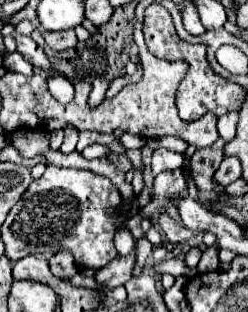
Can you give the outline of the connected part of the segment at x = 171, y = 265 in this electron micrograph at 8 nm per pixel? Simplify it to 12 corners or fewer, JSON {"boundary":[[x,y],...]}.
{"boundary":[[179,257],[165,259],[154,268],[160,273],[183,277],[191,273]]}

